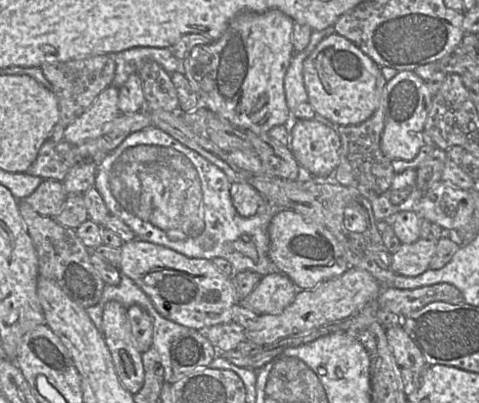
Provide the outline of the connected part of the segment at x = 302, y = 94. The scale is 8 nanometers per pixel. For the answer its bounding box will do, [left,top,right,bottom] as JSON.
[284,25,335,110]

